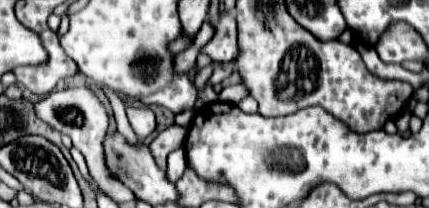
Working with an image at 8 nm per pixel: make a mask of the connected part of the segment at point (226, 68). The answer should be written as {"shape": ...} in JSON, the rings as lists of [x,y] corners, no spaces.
{"shape":[[[213,62],[213,76],[211,80],[207,82],[209,86],[211,84],[219,84],[223,78],[227,78],[231,72],[235,70],[235,62]]]}

